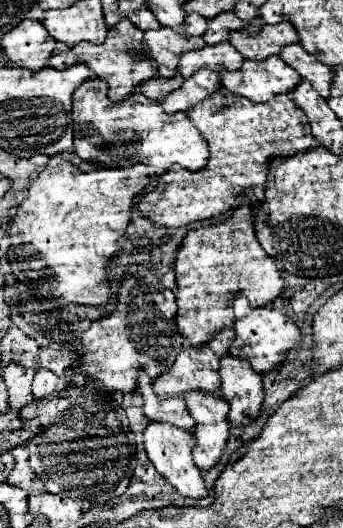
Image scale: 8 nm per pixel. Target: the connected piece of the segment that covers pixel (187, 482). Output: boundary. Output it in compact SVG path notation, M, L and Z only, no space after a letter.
M150 422L148 428L144 430L144 448L148 452L150 462L154 464L154 468L182 494L182 496L190 496L190 498L206 498L208 490L202 478L200 468L194 464L192 458L192 450L196 446L196 440L190 432L184 432L182 428L176 428L172 424L156 424Z

